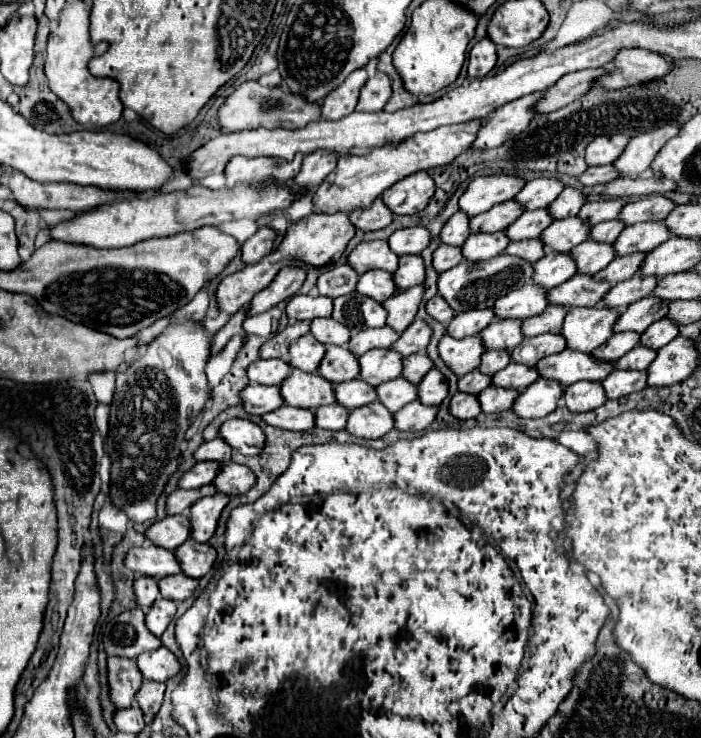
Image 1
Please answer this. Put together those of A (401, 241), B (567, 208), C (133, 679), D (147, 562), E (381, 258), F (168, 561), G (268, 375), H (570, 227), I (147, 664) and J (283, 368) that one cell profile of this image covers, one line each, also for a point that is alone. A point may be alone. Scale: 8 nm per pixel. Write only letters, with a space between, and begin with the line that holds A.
A
B
C
D F
E
G J
H
I

